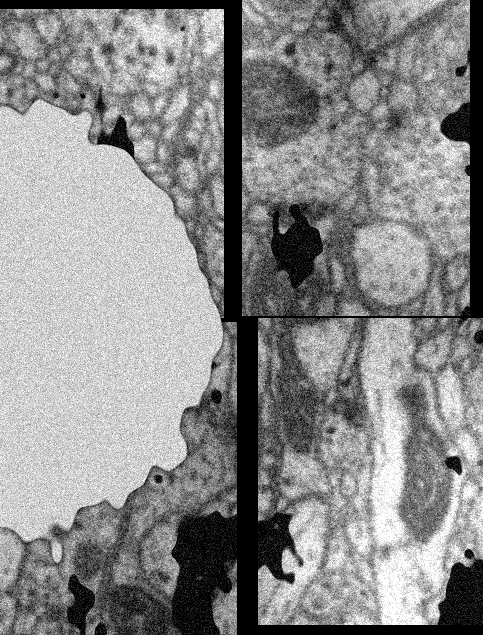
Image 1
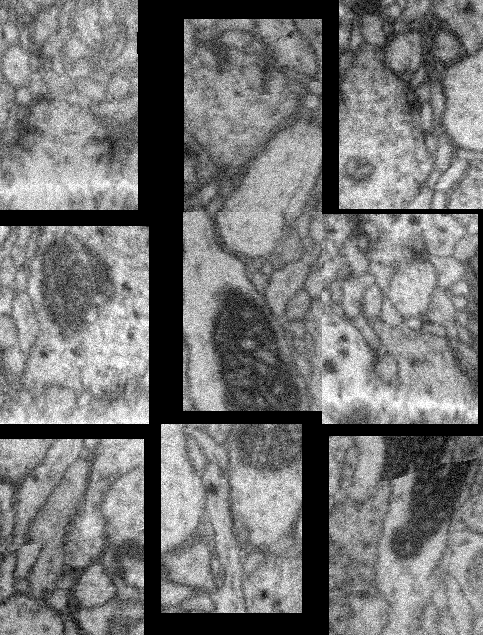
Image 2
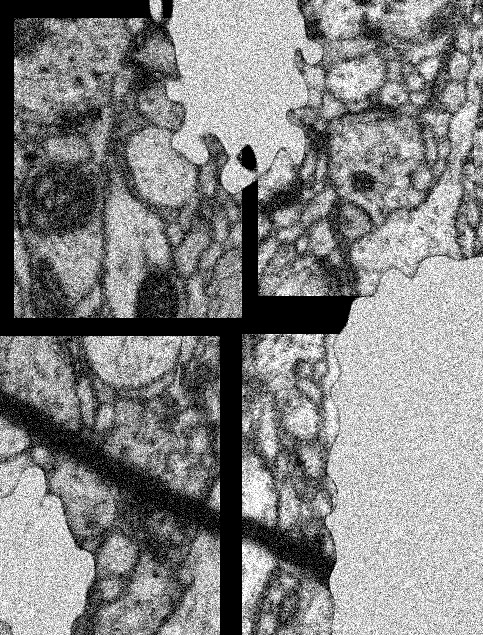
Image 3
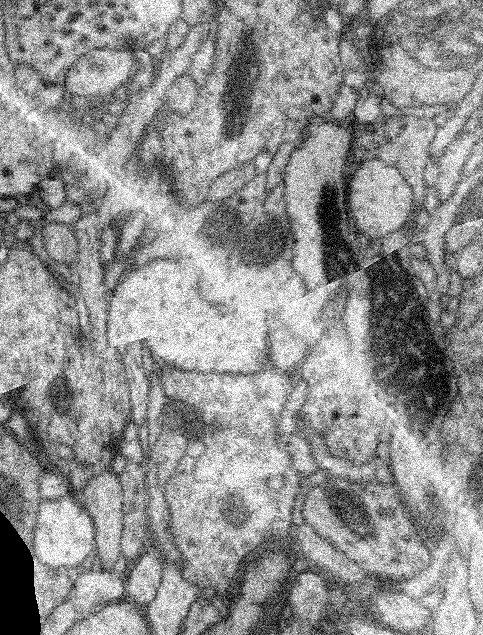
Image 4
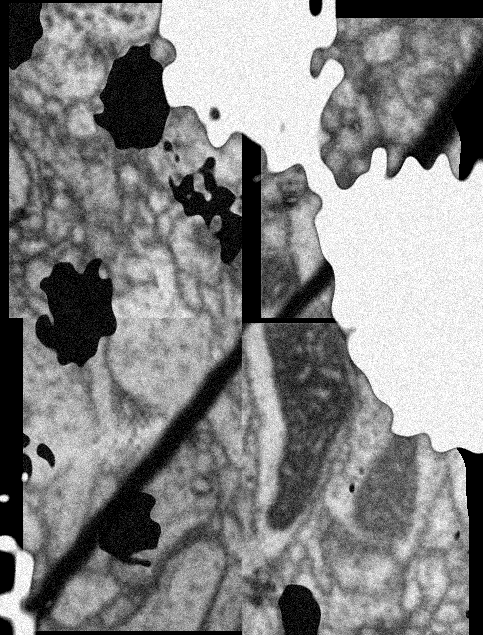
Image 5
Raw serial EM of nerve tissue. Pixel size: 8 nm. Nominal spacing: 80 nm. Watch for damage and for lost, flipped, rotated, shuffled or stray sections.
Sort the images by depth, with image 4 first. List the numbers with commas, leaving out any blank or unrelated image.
4, 5, 2, 3, 1

